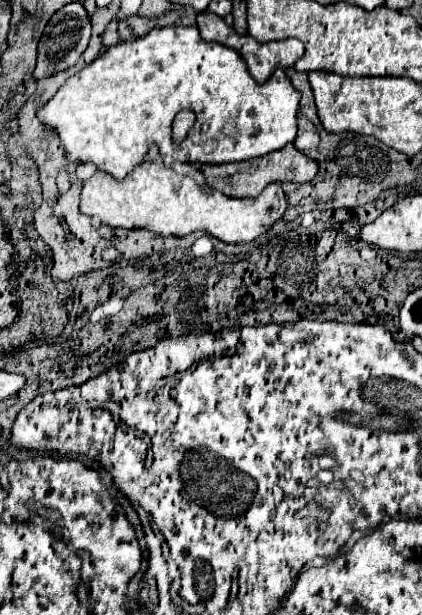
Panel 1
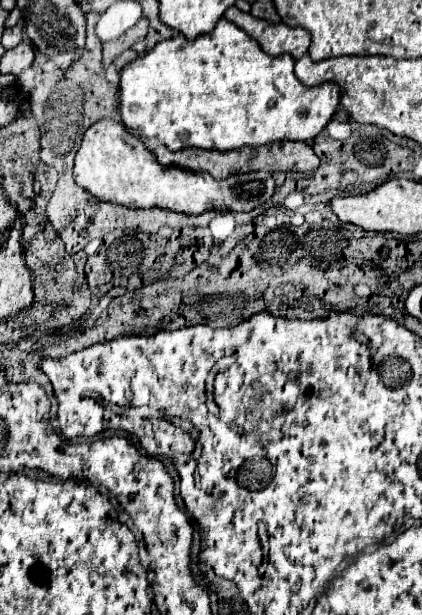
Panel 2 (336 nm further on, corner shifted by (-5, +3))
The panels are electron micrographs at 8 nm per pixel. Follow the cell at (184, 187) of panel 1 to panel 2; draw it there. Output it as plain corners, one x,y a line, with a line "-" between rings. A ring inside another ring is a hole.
100,120
86,130
74,160
74,180
80,188
86,188
92,196
104,202
128,208
164,208
188,216
206,212
206,204
210,210
228,208
232,212
250,212
268,204
276,190
276,182
268,172
236,174
216,182
208,174
194,174
174,166
164,168
158,164
154,152
150,152
140,138
132,136
116,120

